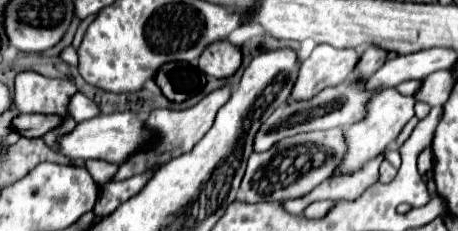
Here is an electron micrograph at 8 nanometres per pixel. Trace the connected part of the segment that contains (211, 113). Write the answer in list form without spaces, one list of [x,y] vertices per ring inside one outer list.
[[[224,85],[224,87],[214,89],[212,93],[208,93],[200,103],[196,103],[196,105],[190,107],[190,109],[182,109],[182,111],[174,111],[174,109],[154,109],[154,111],[150,113],[146,125],[148,125],[150,129],[156,129],[156,131],[160,133],[160,145],[154,147],[154,149],[150,149],[150,151],[146,151],[146,153],[142,153],[142,155],[132,157],[132,159],[126,161],[124,165],[120,165],[120,169],[118,169],[118,173],[116,173],[114,179],[122,181],[122,179],[128,179],[128,177],[132,177],[132,175],[140,175],[140,173],[152,169],[156,163],[164,165],[168,159],[174,159],[174,157],[186,153],[188,149],[192,149],[192,147],[206,135],[206,131],[214,125],[216,113],[218,113],[218,109],[220,109],[222,105],[226,105],[226,101],[230,99],[230,93],[232,93],[232,87],[230,87],[230,85]]]

